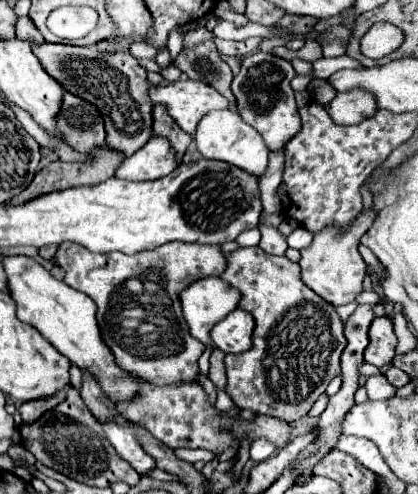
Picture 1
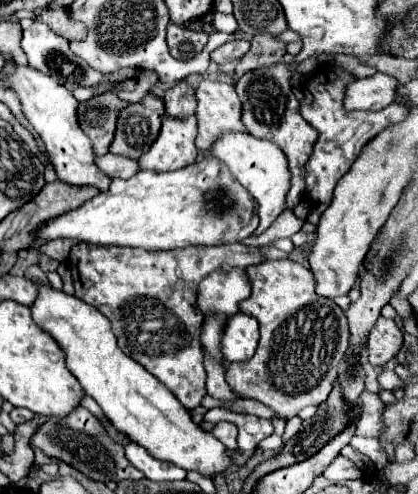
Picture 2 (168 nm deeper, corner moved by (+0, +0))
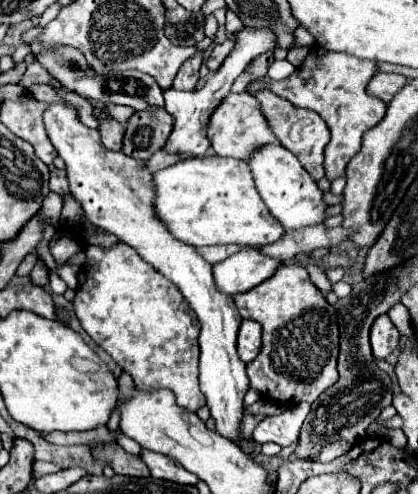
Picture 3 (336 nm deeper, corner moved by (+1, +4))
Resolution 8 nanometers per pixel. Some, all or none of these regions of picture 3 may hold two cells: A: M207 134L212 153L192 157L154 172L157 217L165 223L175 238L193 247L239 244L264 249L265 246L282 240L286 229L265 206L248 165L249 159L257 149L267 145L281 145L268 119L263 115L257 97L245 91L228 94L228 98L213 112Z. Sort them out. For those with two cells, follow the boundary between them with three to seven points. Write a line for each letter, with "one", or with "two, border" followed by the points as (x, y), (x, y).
A: two, border (212, 153), (241, 159), (247, 163)

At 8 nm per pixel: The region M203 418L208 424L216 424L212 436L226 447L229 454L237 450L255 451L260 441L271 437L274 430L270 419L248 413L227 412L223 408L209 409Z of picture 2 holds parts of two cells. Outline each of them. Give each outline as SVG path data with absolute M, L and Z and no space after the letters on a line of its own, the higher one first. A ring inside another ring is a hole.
M223 408L209 409L203 415L204 422L216 424L227 421L238 428L238 448L243 452L255 451L260 441L273 434L273 424L270 419L261 418L248 413L227 412Z
M227 421L218 422L211 433L226 447L227 453L230 454L239 450L237 442L239 431L235 424Z

